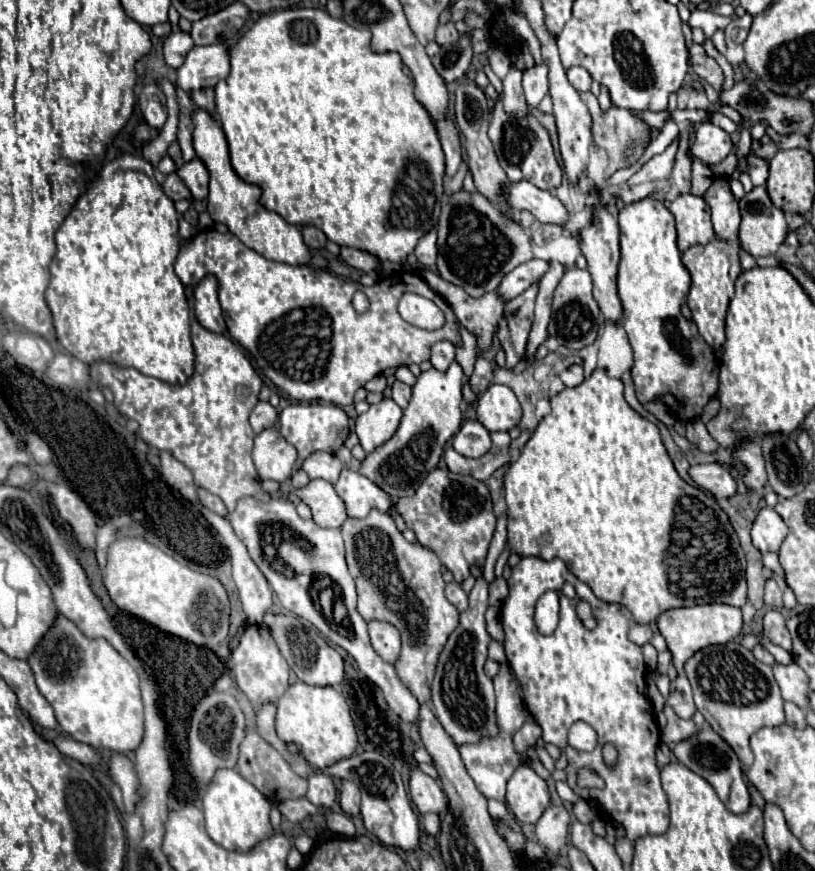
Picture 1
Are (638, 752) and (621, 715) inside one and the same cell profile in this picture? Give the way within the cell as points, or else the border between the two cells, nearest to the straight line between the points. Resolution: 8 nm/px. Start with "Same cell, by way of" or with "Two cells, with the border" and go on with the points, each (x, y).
Same cell, by way of (619, 733)

